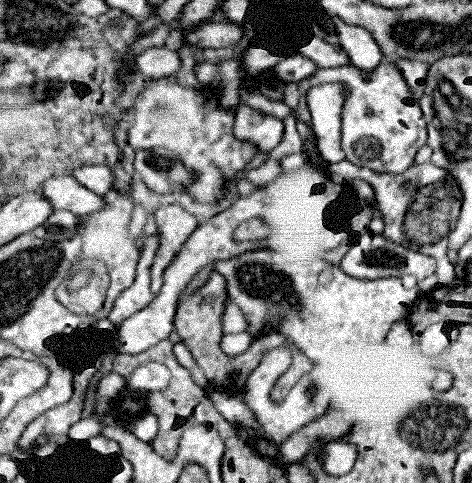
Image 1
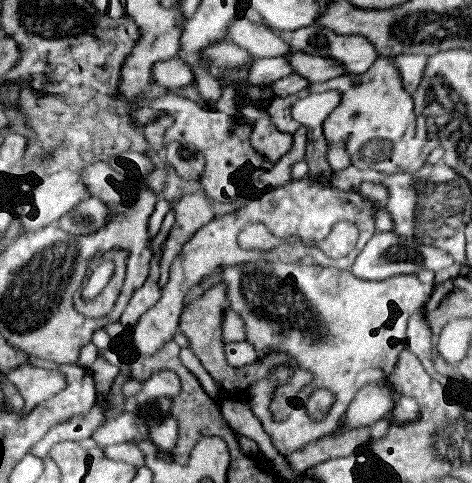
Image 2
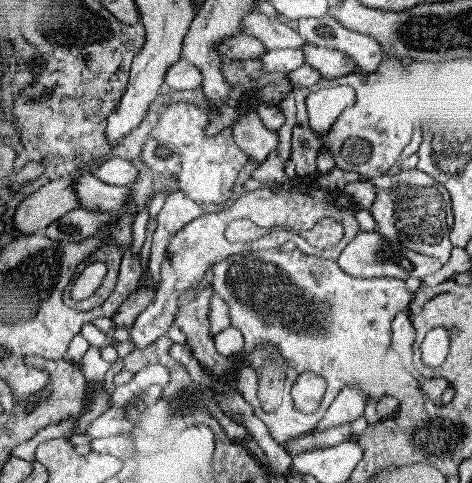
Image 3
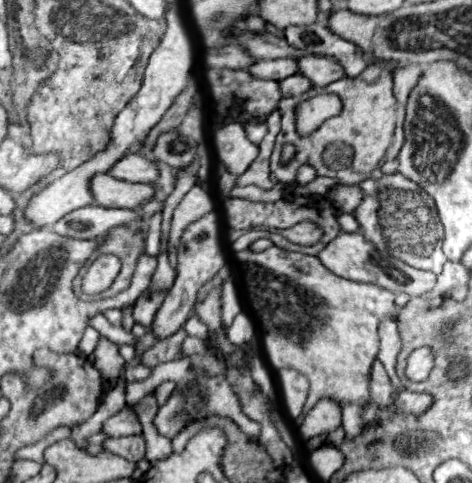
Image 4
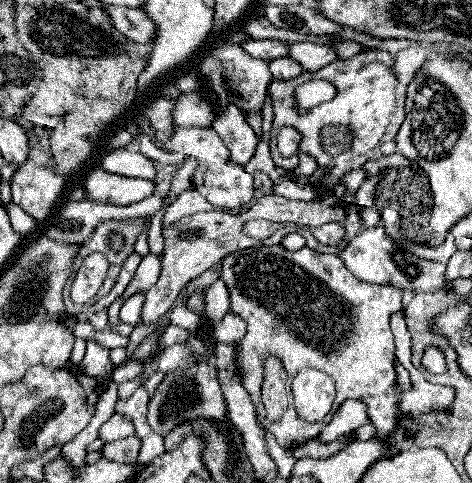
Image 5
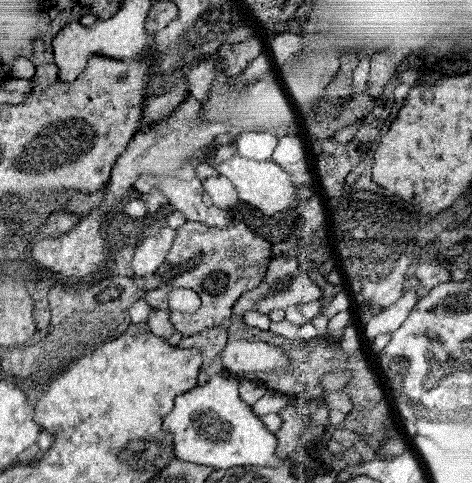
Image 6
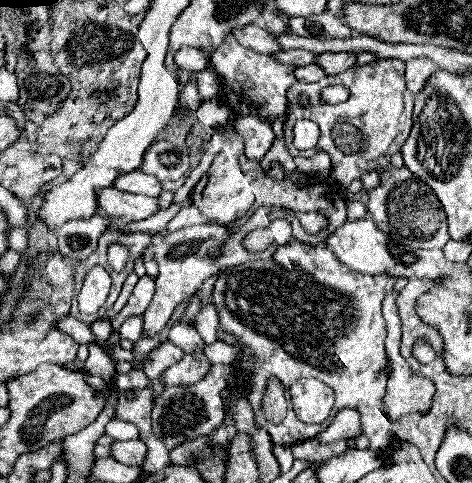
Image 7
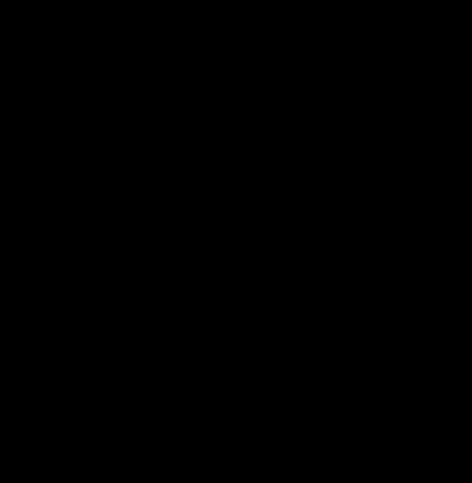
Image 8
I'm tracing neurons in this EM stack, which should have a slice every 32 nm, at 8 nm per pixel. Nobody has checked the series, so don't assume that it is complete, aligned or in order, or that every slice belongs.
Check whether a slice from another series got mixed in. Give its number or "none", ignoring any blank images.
6

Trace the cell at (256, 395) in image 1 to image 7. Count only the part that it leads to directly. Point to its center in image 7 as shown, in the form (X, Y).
(311, 325)

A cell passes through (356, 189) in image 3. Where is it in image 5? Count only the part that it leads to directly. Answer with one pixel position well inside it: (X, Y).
(354, 181)

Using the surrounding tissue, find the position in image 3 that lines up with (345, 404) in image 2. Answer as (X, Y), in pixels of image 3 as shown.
(331, 394)

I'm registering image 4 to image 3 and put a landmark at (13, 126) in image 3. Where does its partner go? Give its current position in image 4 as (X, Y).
(18, 123)

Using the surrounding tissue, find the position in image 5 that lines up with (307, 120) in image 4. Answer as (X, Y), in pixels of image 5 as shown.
(300, 105)

